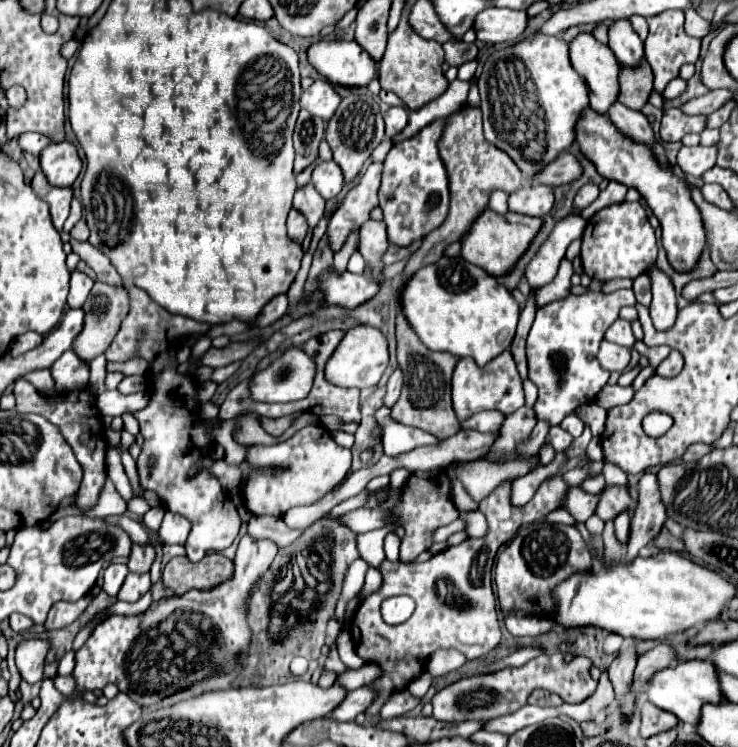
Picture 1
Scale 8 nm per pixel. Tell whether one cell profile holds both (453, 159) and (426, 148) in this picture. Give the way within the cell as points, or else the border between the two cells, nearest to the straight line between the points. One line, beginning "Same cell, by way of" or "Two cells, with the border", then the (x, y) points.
Two cells, with the border (448, 214), (449, 182), (446, 174), (446, 168), (444, 168), (442, 159), (439, 157), (437, 147), (438, 140), (442, 135), (445, 119)

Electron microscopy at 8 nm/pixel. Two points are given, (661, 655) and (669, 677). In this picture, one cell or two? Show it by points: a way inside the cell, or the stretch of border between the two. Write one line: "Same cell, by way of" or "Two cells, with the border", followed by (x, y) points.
Two cells, with the border (641, 693), (646, 688), (646, 684), (650, 682), (650, 678), (658, 670), (676, 665), (682, 660)

